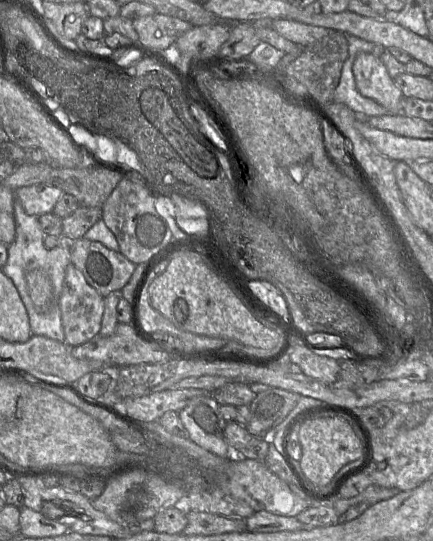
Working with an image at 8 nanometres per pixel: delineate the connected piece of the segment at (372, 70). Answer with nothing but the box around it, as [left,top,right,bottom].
[353,53,402,114]

